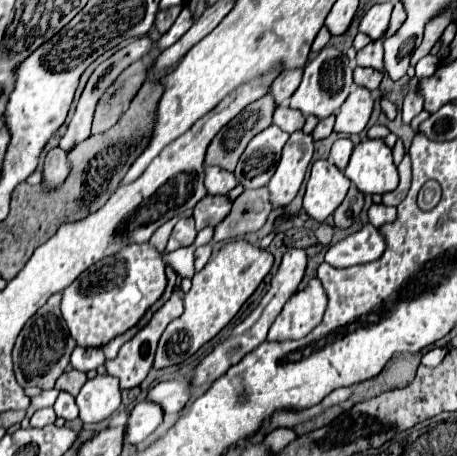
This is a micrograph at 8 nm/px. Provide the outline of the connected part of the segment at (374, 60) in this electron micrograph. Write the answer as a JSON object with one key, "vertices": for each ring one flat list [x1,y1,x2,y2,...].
{"vertices":[[376,40,376,42,370,42,368,46,364,46,362,50,358,50,358,54,356,54,356,64,358,64,358,66,362,66,362,68,384,70,382,56,384,56,382,40]]}

